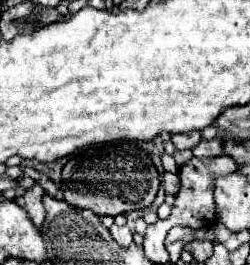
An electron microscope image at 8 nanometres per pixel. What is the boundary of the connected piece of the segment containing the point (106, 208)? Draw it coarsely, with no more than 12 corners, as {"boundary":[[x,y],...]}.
{"boundary":[[135,143],[83,149],[63,197],[95,215],[145,209],[159,189]]}

